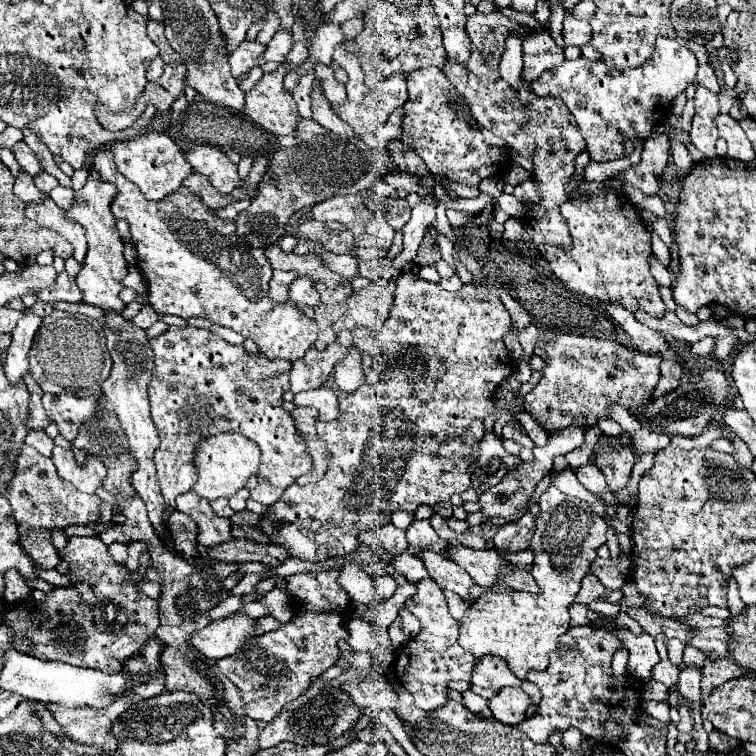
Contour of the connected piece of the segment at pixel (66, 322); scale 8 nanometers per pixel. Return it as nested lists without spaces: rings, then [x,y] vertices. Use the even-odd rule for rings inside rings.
[[[53,310],[39,326],[35,342],[29,352],[29,364],[31,364],[29,372],[45,392],[51,394],[71,392],[77,398],[101,394],[101,384],[109,378],[113,366],[109,350],[105,346],[101,324],[89,316],[69,314],[63,310]]]

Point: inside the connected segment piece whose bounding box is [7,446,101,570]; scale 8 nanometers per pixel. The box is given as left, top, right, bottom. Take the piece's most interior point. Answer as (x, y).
(42, 501)

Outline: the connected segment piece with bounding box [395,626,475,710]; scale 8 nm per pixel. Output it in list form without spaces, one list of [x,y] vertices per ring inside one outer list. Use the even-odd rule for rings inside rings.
[[[455,626],[455,646],[419,646],[419,642],[411,640],[405,648],[401,648],[395,664],[395,672],[399,682],[411,692],[415,706],[421,710],[435,710],[449,702],[449,682],[451,680],[471,680],[471,670],[475,664],[475,656],[463,650],[457,642],[459,626]]]

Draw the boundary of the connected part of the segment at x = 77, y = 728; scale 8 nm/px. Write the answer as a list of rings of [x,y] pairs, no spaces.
[[[125,694],[123,698],[115,698],[115,702],[111,702],[111,706],[107,706],[105,710],[91,710],[87,706],[75,710],[67,710],[63,706],[49,706],[49,710],[73,742],[91,744],[101,750],[115,750],[117,738],[109,734],[109,728],[131,704],[131,694]]]

